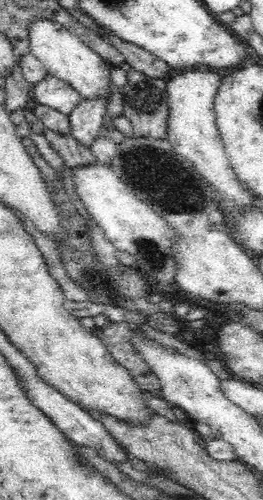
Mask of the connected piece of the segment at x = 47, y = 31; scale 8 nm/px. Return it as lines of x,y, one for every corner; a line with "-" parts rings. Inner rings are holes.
35,17
35,22
28,30
30,53
32,53
46,69
48,75
67,82
74,88
81,99
92,99
108,94
113,86
110,68
96,51
88,47
76,34
71,34
64,26

